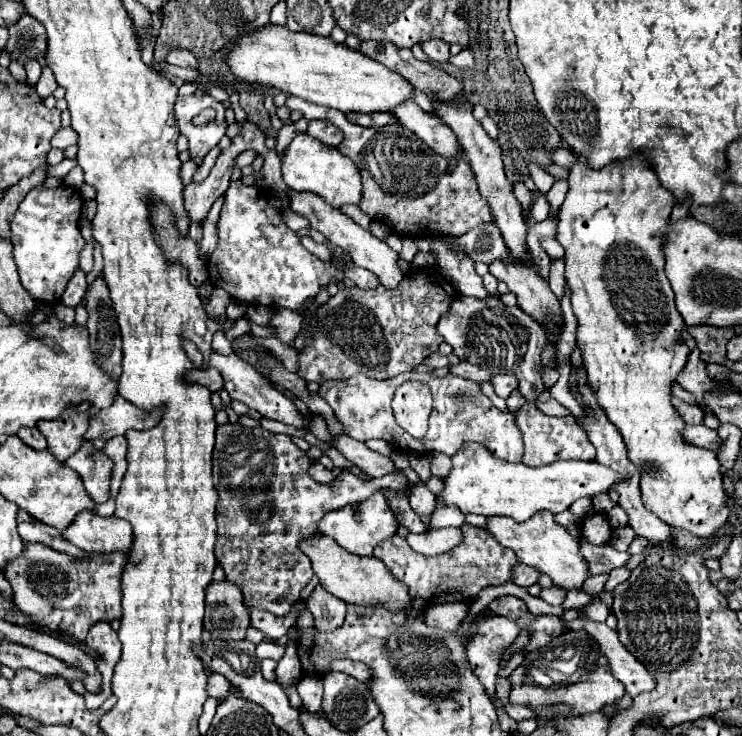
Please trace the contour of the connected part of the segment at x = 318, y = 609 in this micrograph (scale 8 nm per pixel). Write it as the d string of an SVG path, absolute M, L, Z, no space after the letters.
M321 584L315 586L313 594L305 600L309 612L315 616L317 628L321 630L333 630L343 624L345 620L345 602L337 600L333 594L329 594Z

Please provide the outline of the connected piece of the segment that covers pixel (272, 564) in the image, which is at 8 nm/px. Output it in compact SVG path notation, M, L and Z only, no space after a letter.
M241 424L217 426L217 442L213 450L213 482L219 492L219 534L215 544L215 558L217 564L223 568L227 580L241 588L247 606L273 612L275 616L287 616L291 604L299 600L299 592L311 580L311 562L297 548L297 544L301 538L317 534L317 520L321 520L325 512L365 500L384 487L395 490L406 490L408 487L406 475L401 469L397 469L395 476L385 475L369 482L347 472L339 474L331 484L319 484L309 476L309 466L311 460L307 458L307 454L299 450L287 434L273 434L263 428L245 428Z

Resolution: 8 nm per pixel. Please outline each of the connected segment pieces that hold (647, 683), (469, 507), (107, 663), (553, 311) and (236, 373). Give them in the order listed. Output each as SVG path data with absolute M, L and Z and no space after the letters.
M579 608L577 612L579 612L579 620L583 622L583 630L599 644L601 654L609 662L611 674L625 684L625 688L631 694L631 698L635 698L641 692L647 692L647 690L655 688L653 676L649 676L645 666L639 660L635 660L635 656L631 656L625 650L625 646L619 642L615 630L611 630L603 622L589 620L585 616L585 612L583 612L583 608Z
M471 442L451 456L451 470L443 478L443 490L435 496L441 504L453 504L463 514L483 514L483 516L509 516L517 522L529 520L539 510L549 510L559 514L567 510L575 500L587 496L593 498L599 492L609 492L611 484L621 480L621 476L595 460L557 460L547 466L529 468L523 462L499 460L483 444Z
M101 622L101 624L95 624L89 630L85 646L97 654L95 664L97 664L97 668L102 675L100 695L84 695L87 708L97 709L113 694L111 678L114 674L114 668L120 660L122 645L117 638L117 632L107 622Z
M493 260L489 272L505 282L513 294L517 294L519 308L529 312L543 326L563 324L559 298L549 290L549 284L537 276L535 270L507 260Z
M211 352L211 358L209 362L205 364L205 368L217 368L225 380L225 390L229 392L231 400L237 400L237 402L243 402L245 406L257 410L261 416L265 418L273 418L273 420L279 420L283 424L289 424L289 426L295 426L295 428L307 428L309 426L309 420L303 418L293 400L285 398L265 376L261 376L259 372L255 372L255 368L251 364L247 364L241 356L237 354L229 354L229 356L223 356L223 354L217 354L217 352Z

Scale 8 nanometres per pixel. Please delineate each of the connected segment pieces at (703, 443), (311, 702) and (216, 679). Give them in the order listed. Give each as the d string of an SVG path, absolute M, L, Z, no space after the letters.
M705 424L687 426L687 428L685 428L685 440L689 440L689 442L695 444L695 446L709 448L709 450L713 450L713 452L717 452L717 450L721 448L721 438L719 438L717 430L707 428Z
M303 676L297 688L303 706L310 712L320 710L323 691L322 676Z
M209 674L209 686L207 694L213 698L227 698L231 692L231 684L223 674Z

